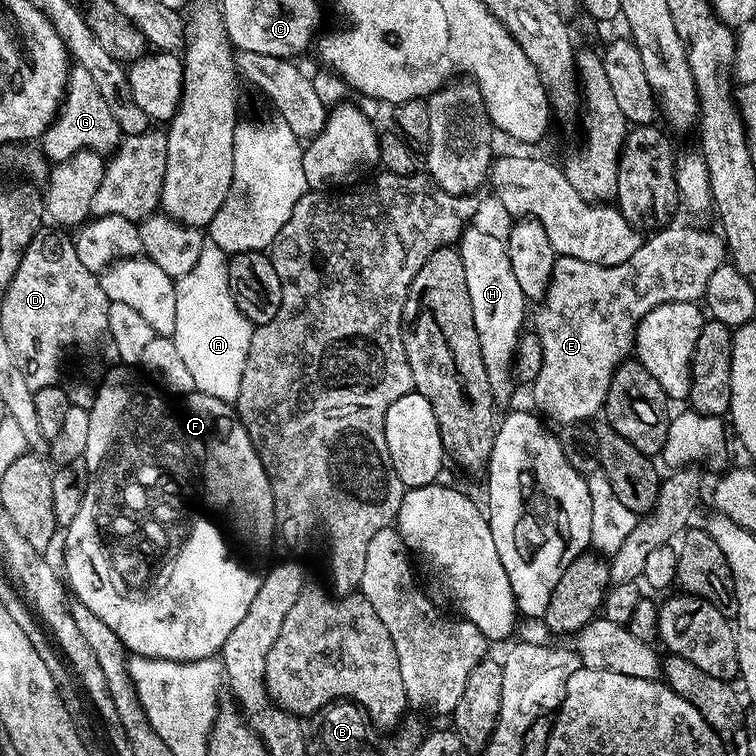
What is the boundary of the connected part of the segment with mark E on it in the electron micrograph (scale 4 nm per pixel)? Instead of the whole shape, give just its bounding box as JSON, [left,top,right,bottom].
[530,226,726,425]

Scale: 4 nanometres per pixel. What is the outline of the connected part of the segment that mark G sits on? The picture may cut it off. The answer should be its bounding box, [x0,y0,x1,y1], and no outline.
[42,67,121,162]

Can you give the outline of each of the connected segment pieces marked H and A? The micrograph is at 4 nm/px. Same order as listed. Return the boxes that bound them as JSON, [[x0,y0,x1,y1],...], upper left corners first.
[[458,226,526,398],[173,237,255,403]]

